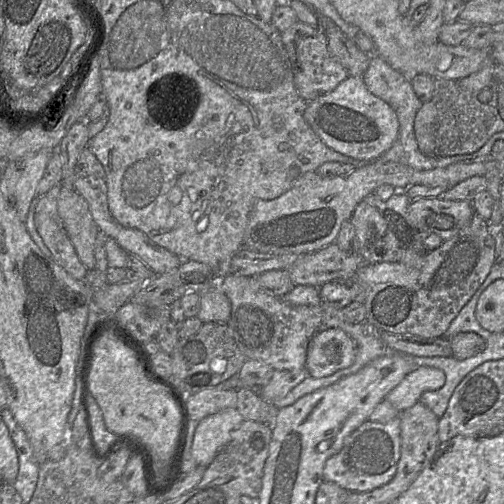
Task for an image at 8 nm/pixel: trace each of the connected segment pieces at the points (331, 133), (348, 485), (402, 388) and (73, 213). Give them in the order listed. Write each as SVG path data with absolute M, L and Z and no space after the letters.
M357 76L347 77L332 91L308 101L304 118L325 145L360 162L376 160L394 144L399 133L399 121L395 111L384 100L372 94L363 79Z
M394 419L387 423L366 420L345 439L341 450L327 459L323 469L323 479L327 482L336 483L347 492L367 492L376 489L394 477L400 458L400 446L400 419Z
M421 366L407 374L385 397L400 413L412 407L426 391L440 389L445 383L442 370Z
M61 187L58 214L81 263L92 270L95 267L95 244L99 233L86 200L75 190Z

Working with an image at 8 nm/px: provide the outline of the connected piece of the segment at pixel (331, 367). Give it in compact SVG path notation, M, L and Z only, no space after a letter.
M321 328L310 340L306 354L307 375L330 376L350 367L356 357L355 340L339 328Z

